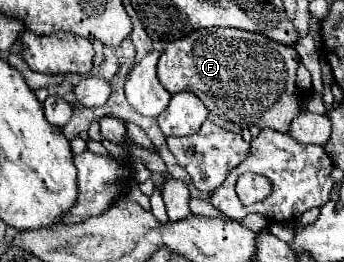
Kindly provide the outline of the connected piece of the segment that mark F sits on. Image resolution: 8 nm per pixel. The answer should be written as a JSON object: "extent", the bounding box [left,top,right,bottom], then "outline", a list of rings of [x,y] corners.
{"extent":[157,28,301,132],"outline":[[[207,28],[191,32],[189,36],[171,42],[165,52],[159,58],[157,64],[157,78],[163,84],[165,90],[171,94],[175,92],[193,92],[209,112],[217,114],[223,120],[235,122],[237,126],[257,126],[257,128],[273,128],[277,132],[289,132],[291,120],[301,112],[297,104],[297,64],[299,54],[295,48],[277,44],[275,40],[269,40],[255,32],[245,30],[233,30],[233,28]]]}

